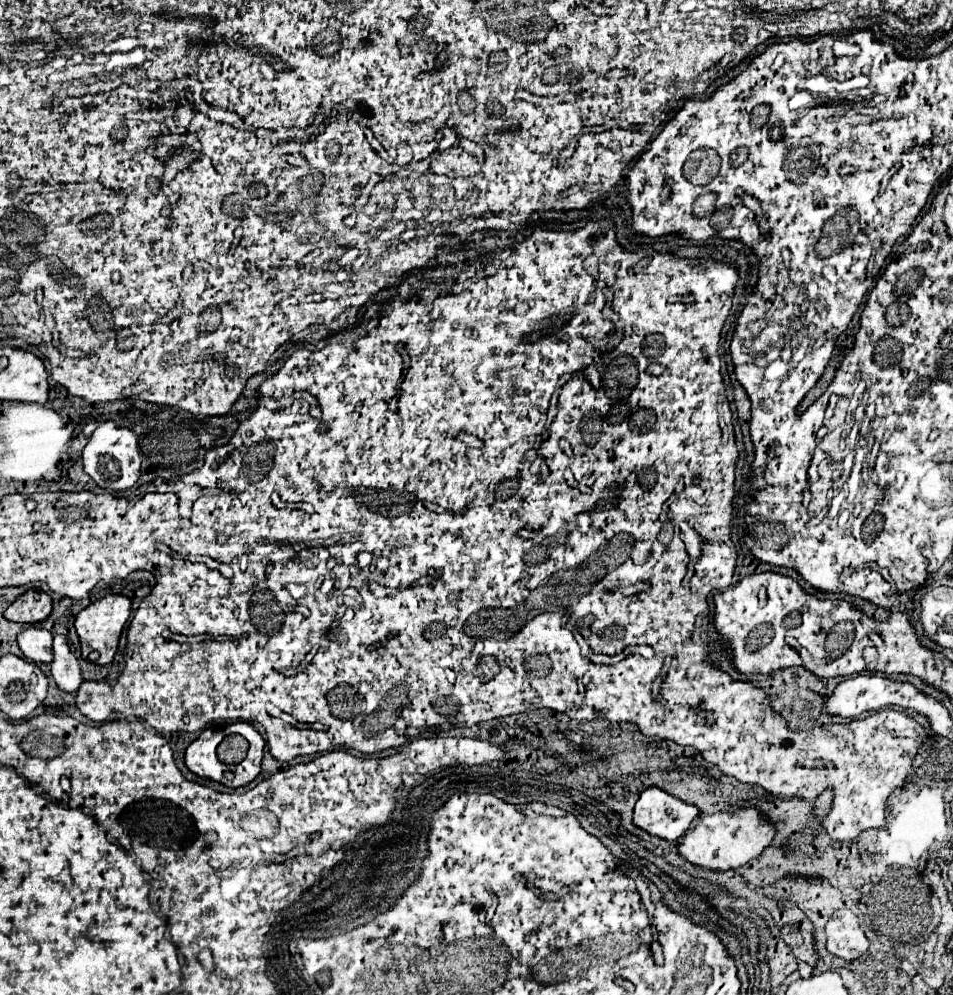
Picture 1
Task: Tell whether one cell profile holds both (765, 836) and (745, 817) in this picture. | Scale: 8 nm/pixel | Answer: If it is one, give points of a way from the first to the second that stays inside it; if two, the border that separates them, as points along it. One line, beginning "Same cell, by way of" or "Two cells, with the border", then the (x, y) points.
Same cell, by way of (752, 831)

